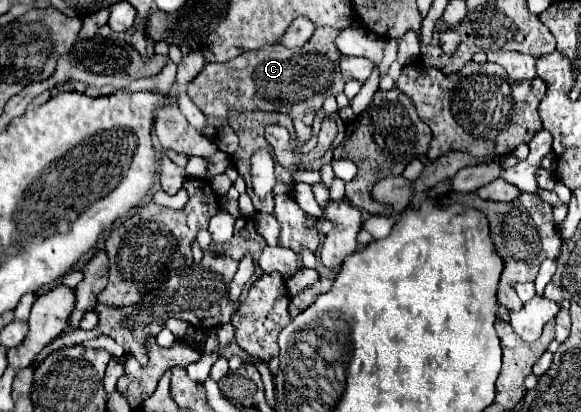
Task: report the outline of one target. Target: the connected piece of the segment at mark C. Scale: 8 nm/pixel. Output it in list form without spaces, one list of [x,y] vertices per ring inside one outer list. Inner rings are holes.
[[[317,27],[313,37],[303,47],[287,49],[283,45],[273,45],[273,49],[249,51],[225,63],[207,63],[187,87],[193,103],[207,117],[207,137],[227,155],[235,153],[235,143],[225,143],[229,109],[239,113],[279,111],[287,113],[291,119],[301,119],[305,125],[311,125],[317,111],[323,107],[323,101],[343,93],[345,79],[339,71],[341,51],[335,45],[339,33],[341,29],[335,27]],[[209,125],[215,127],[217,133],[209,133]]]

